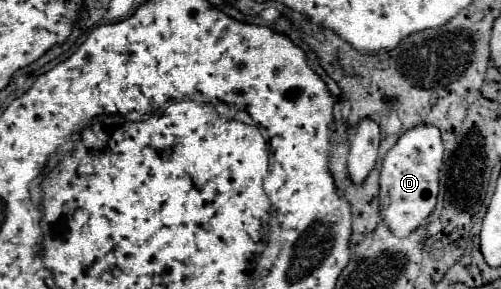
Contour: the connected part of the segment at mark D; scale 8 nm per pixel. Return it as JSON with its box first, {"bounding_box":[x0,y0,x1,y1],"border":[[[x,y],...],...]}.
{"bounding_box":[381,125,443,237],"border":[[[417,125],[405,131],[391,147],[381,167],[381,217],[397,237],[417,229],[437,203],[439,167],[443,161],[441,131],[435,125]]]}

